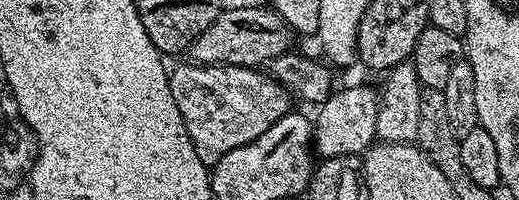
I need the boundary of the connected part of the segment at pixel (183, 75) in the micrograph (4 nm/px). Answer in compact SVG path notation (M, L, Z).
M188 63L169 72L171 98L179 106L183 126L187 126L199 162L207 166L217 164L223 154L259 138L263 130L271 130L279 118L291 111L289 89L264 71L230 64Z

